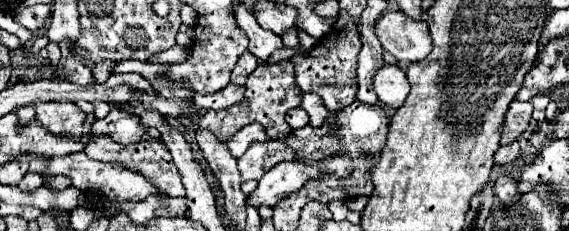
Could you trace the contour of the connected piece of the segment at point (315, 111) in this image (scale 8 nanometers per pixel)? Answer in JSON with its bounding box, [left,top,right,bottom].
[301,93,329,127]

